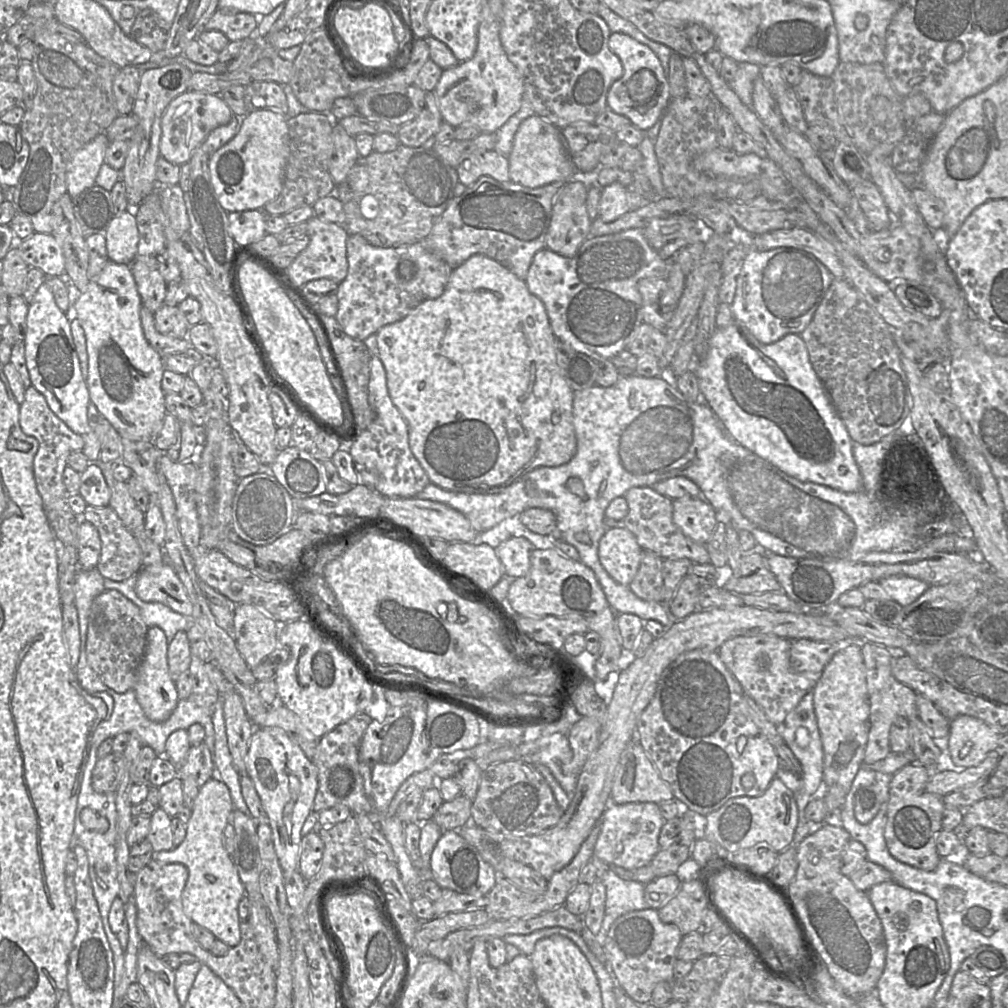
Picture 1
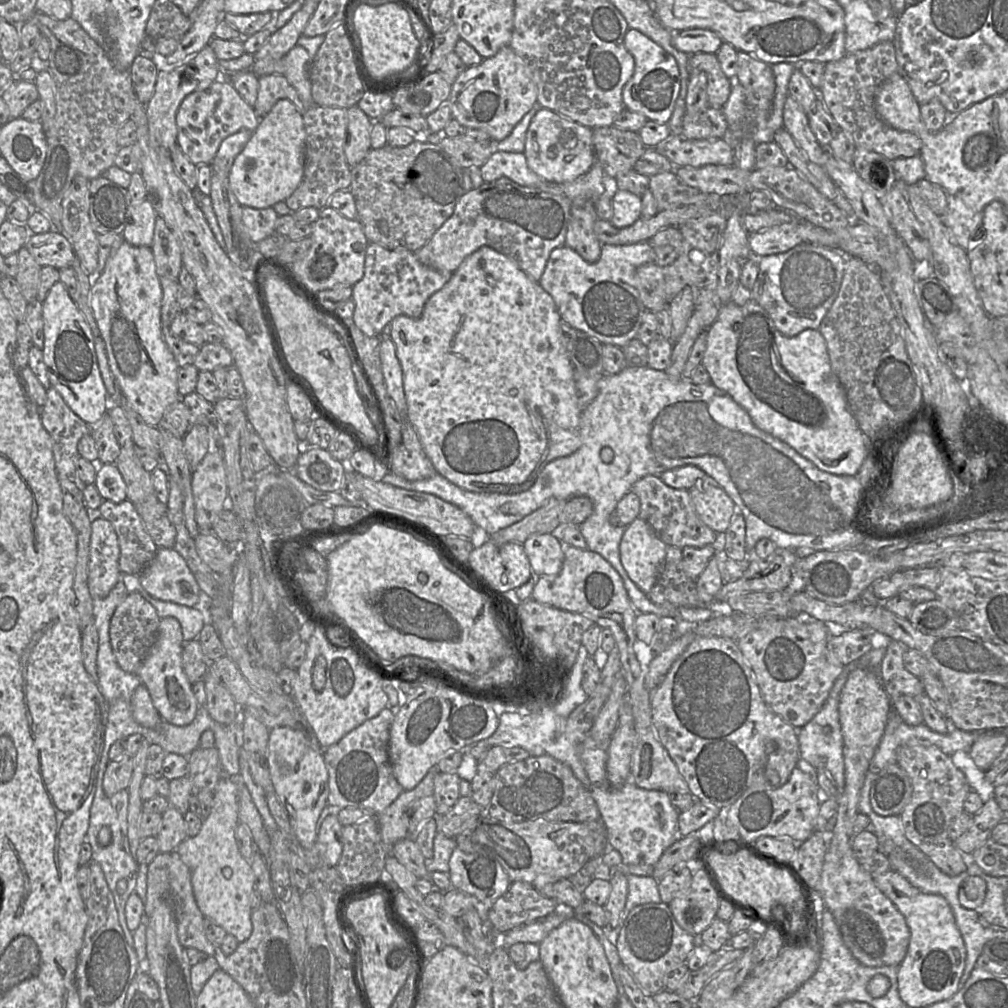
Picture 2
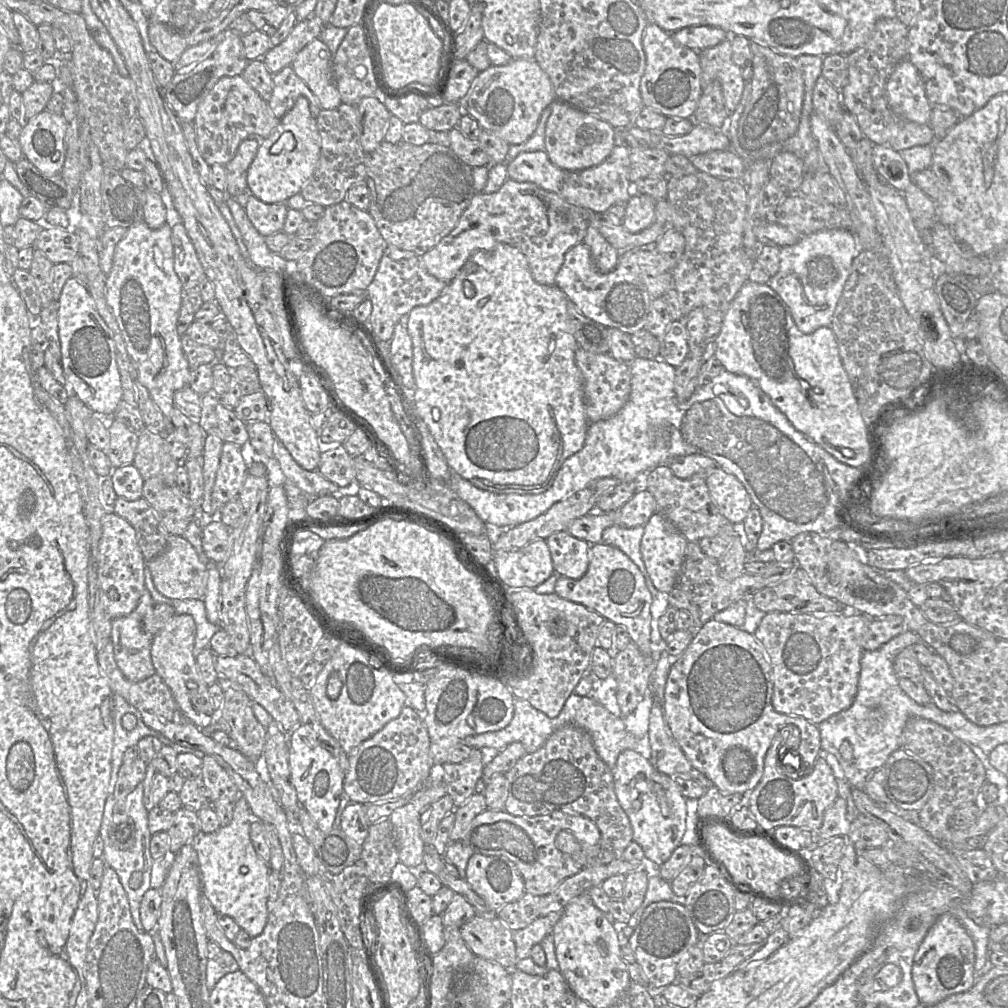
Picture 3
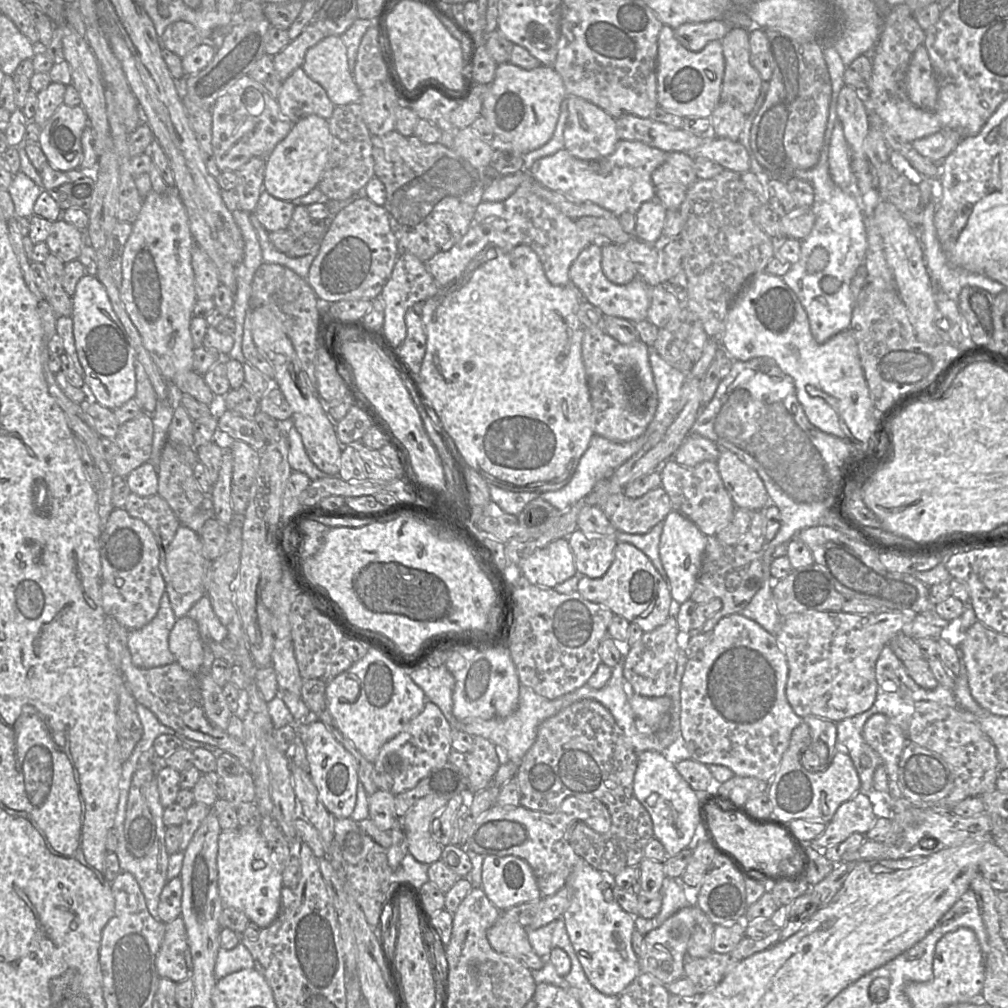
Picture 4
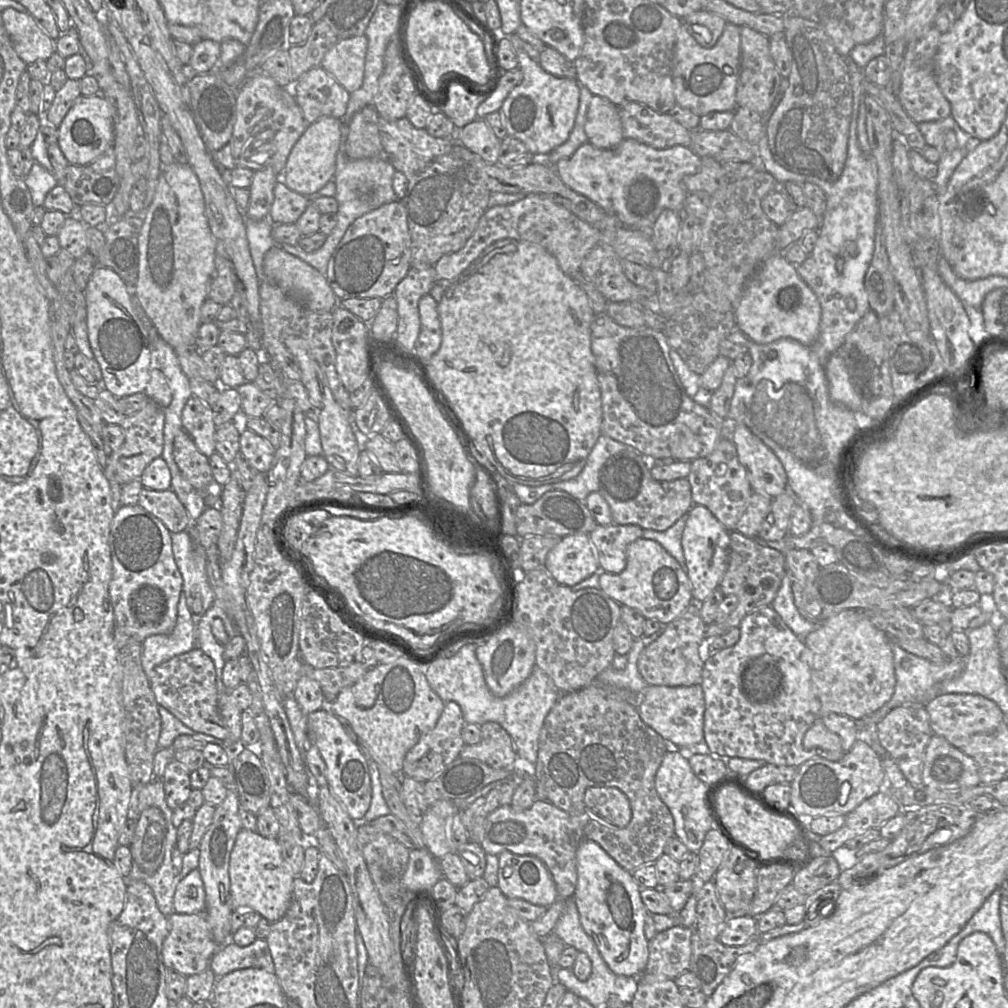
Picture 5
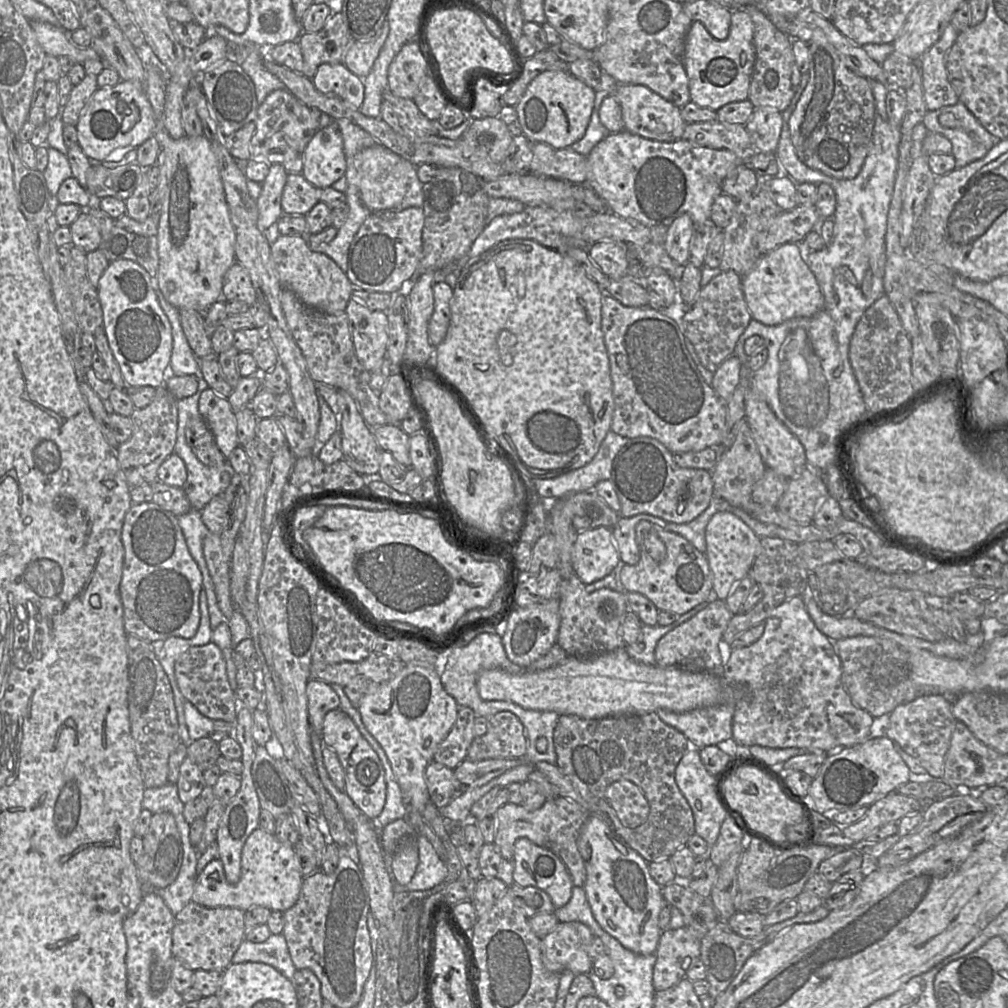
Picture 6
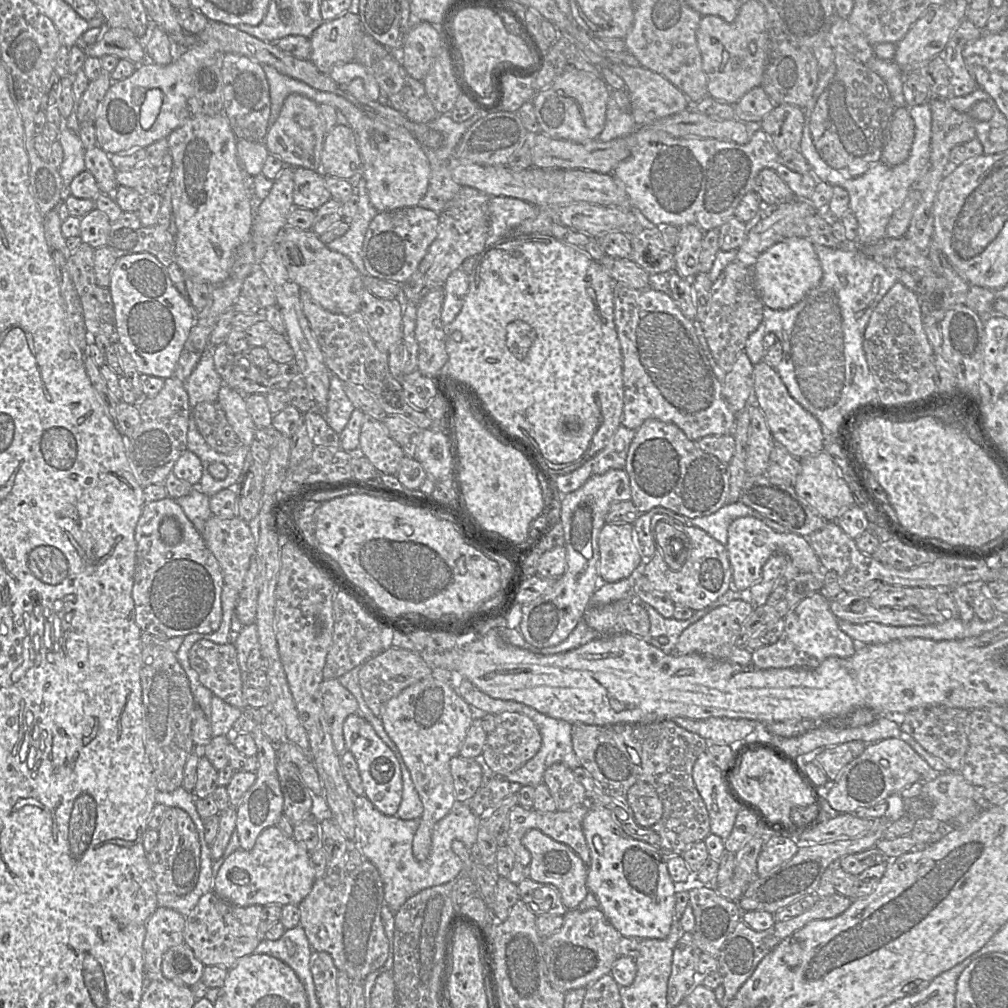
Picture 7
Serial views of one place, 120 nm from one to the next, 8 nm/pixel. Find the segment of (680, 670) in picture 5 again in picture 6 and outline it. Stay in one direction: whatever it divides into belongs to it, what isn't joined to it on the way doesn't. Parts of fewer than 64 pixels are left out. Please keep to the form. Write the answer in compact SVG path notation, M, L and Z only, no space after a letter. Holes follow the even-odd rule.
M718 599L708 603L692 618L668 632L658 641L654 651L655 665L658 667L676 666L690 672L709 672L721 676L723 659L719 644L733 616L725 600Z

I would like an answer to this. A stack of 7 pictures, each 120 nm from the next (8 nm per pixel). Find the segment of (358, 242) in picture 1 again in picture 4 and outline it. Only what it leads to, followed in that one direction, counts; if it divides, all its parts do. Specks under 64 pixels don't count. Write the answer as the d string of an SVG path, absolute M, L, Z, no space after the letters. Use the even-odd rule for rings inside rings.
M399 255L391 277L384 285L379 296L384 302L384 323L382 331L392 346L398 348L406 337L407 328L405 324L405 315L408 309L413 307L418 302L436 297L439 291L440 287L434 281L431 274L426 270L422 261L414 255Z

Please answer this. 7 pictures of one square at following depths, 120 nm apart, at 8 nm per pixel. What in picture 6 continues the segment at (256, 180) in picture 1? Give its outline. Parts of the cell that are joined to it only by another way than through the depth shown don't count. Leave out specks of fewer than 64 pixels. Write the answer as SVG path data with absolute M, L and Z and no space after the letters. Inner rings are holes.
M333 121L320 128L306 146L301 174L315 187L323 189L341 179L346 169L343 138Z

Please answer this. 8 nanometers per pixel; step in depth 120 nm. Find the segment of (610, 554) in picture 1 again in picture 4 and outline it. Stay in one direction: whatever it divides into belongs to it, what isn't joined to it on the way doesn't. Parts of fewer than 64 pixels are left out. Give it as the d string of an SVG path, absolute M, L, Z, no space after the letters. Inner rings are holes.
M671 511L662 521L663 528L659 541L659 556L668 581L671 597L678 604L687 601L694 590L699 573L707 536L689 519Z

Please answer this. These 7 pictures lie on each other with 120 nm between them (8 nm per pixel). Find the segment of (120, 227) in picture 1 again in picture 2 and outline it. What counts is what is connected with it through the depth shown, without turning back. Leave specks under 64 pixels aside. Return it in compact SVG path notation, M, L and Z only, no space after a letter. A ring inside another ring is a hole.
M144 200L138 205L132 205L130 220L121 234L123 240L134 246L150 247L158 216L149 200Z

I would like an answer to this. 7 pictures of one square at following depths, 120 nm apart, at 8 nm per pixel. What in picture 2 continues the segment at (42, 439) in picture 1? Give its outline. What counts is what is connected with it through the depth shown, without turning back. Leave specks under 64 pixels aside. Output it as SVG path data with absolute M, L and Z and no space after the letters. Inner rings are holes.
M48 388L47 400L41 407L40 414L43 426L52 438L55 467L63 494L75 494L77 489L71 481L76 477L75 464L80 458L77 448L79 441L91 432L91 427L73 412L54 388Z

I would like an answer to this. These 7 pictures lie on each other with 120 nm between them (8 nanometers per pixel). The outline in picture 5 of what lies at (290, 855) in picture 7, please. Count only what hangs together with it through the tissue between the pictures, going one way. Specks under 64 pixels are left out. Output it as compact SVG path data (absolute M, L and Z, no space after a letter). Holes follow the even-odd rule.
M241 830L229 860L230 903L233 910L253 910L275 923L287 912L293 895L295 876L285 863L276 838L267 838L253 830ZM197 869L180 880L174 894L173 905L174 913L194 914L204 912L206 893Z

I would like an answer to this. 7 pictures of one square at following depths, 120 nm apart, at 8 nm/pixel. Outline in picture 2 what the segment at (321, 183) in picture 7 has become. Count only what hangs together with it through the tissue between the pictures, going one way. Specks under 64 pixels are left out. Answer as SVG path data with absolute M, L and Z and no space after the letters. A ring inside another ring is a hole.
M243 206L244 232L252 242L258 243L275 233L275 223L278 217L273 207L257 209Z

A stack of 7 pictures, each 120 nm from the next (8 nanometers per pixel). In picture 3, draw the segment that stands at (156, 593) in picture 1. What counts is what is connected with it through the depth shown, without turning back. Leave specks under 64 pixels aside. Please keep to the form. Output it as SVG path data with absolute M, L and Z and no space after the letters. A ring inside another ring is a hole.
M170 536L164 550L146 563L155 588L171 600L202 599L207 580L207 566L201 562L193 546L182 536Z

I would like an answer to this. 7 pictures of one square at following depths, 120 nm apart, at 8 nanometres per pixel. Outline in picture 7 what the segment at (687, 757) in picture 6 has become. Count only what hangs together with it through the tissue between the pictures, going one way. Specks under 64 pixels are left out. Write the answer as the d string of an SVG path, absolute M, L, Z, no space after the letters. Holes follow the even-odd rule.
M705 751L696 760L692 778L710 820L710 834L726 839L733 829L737 814L747 805L728 787L722 771Z

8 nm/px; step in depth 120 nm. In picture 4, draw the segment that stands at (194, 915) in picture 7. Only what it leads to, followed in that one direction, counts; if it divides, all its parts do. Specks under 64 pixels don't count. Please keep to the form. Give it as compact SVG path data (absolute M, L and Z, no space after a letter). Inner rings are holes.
M178 917L165 924L165 934L156 955L160 978L181 983L191 974L191 957L184 922Z

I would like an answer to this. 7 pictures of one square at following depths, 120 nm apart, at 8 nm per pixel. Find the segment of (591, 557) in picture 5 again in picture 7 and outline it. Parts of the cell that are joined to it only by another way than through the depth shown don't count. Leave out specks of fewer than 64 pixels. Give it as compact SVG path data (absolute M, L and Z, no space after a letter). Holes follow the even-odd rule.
M606 523L598 536L598 548L598 574L604 582L615 582L625 579L642 563L642 556L633 541L632 523Z

